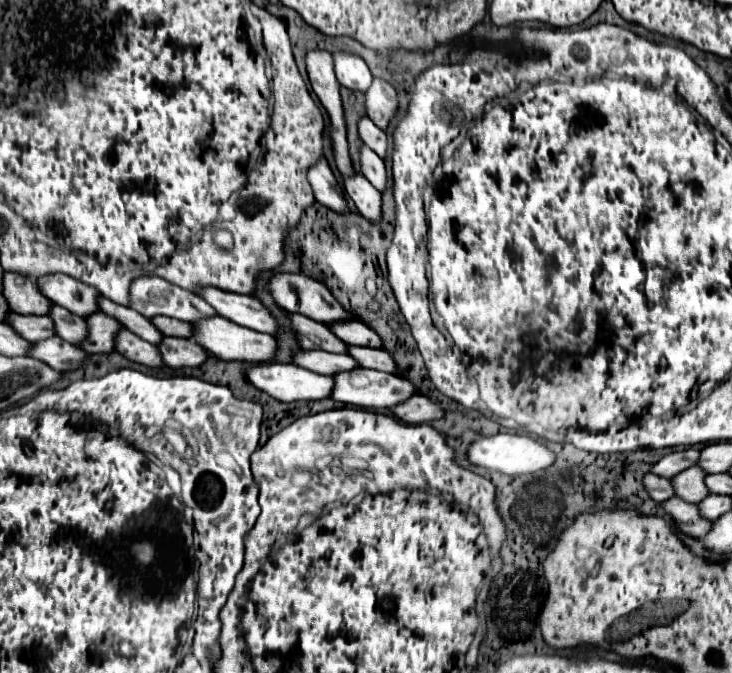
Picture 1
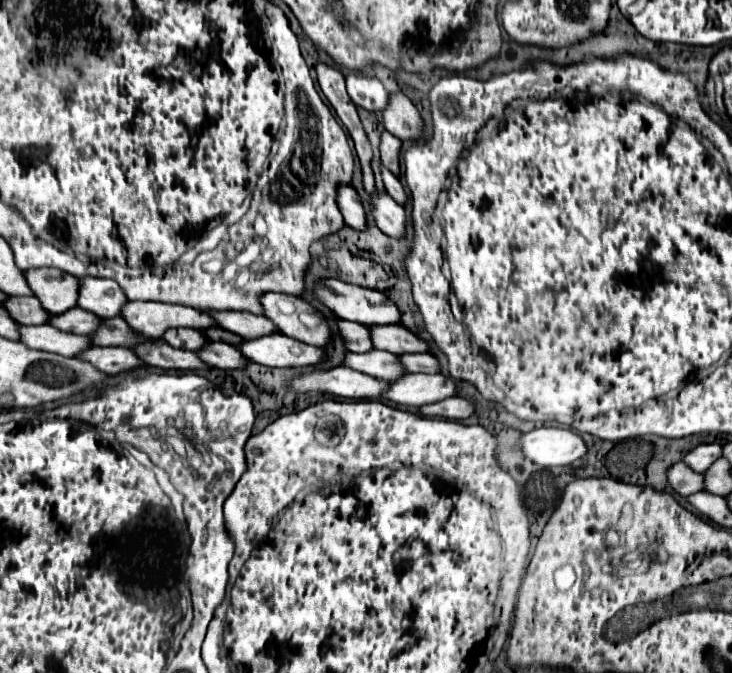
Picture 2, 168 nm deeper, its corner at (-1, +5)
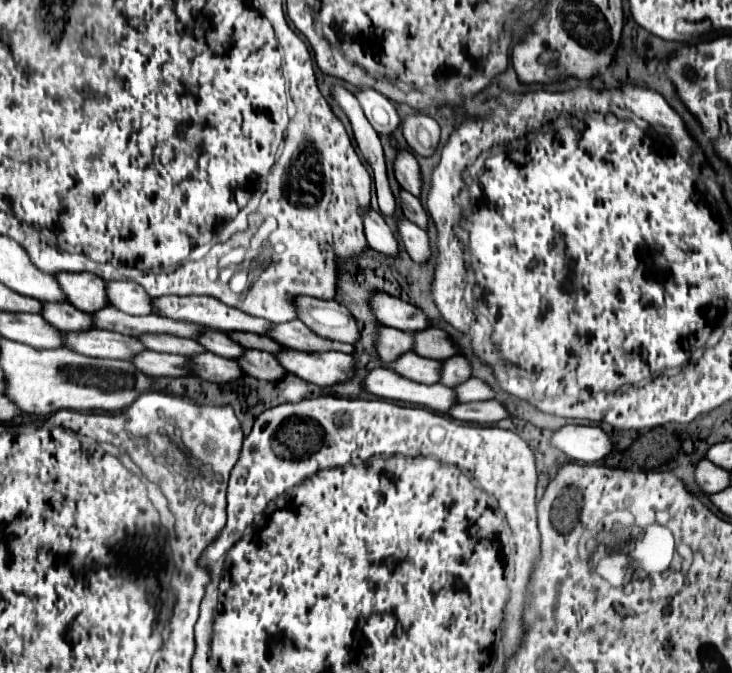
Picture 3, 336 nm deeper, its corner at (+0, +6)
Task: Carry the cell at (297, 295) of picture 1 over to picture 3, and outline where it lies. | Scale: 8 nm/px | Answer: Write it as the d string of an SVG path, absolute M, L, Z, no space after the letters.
M373 292L367 300L375 320L383 326L391 326L403 332L413 332L413 330L423 330L429 326L427 316L413 304L403 302L401 298L383 294L383 292Z

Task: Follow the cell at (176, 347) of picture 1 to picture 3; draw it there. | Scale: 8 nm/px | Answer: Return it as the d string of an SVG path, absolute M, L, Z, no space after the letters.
M245 350L239 358L235 358L239 368L253 378L259 380L281 380L285 376L285 370L279 366L279 362L269 352L259 350Z

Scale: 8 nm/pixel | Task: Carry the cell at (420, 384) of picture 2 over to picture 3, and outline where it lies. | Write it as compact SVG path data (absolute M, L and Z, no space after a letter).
M469 378L467 382L453 388L457 402L473 402L473 400L489 400L493 398L493 390L479 378Z

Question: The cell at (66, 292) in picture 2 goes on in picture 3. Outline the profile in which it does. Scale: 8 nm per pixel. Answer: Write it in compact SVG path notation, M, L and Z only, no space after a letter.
M59 272L55 274L59 286L63 288L65 300L71 302L77 310L87 310L87 314L93 314L107 306L105 296L105 282L95 274L71 274L71 272Z

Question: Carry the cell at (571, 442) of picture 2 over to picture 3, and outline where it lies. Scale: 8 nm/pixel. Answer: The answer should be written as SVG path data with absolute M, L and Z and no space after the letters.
M567 424L551 434L549 444L561 450L567 458L585 464L597 462L611 452L609 436L597 426Z

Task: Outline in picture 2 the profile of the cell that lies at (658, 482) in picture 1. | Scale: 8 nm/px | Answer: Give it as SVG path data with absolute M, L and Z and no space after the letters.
M676 463L674 467L670 467L668 471L668 479L670 479L670 485L674 487L676 493L680 493L682 497L690 497L692 493L696 491L702 491L704 489L704 477L702 473L696 473L696 471L690 471L686 463Z

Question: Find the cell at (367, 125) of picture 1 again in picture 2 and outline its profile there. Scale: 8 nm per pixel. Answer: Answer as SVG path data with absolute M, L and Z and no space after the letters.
M388 131L382 133L382 143L380 143L380 153L382 153L382 163L386 169L390 169L396 177L400 177L400 147L402 141Z

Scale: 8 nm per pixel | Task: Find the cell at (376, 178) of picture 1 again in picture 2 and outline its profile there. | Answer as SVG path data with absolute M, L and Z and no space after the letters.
M382 167L382 179L384 179L384 185L386 185L388 195L390 195L392 199L396 199L398 205L406 205L408 195L406 195L402 183L400 183L400 181L398 181L398 179L396 179L396 177L386 169L386 167Z

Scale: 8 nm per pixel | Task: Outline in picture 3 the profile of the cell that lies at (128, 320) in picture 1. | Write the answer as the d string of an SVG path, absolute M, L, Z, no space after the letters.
M203 332L203 336L195 336L195 342L201 342L205 350L231 358L231 360L235 358L235 354L241 356L245 350L245 348L237 346L235 342L231 342L223 332Z

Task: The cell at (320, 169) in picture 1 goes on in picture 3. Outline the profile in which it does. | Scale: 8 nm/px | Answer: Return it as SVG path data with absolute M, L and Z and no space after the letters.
M361 208L361 218L363 218L363 228L369 246L373 250L393 256L397 252L397 238L391 232L391 228L385 224L383 216L373 208Z

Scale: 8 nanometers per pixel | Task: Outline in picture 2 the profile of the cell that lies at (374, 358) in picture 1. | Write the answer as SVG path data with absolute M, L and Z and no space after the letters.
M430 353L404 355L402 363L410 373L440 373L440 361Z

